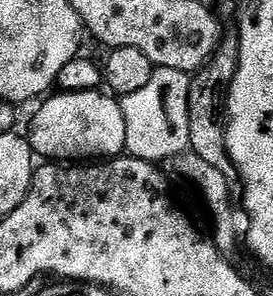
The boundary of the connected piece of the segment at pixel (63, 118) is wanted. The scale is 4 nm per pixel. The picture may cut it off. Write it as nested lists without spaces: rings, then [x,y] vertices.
[[[58,91],[48,97],[32,121],[28,140],[35,154],[50,163],[90,163],[95,159],[121,157],[127,152],[124,111],[106,91]]]

